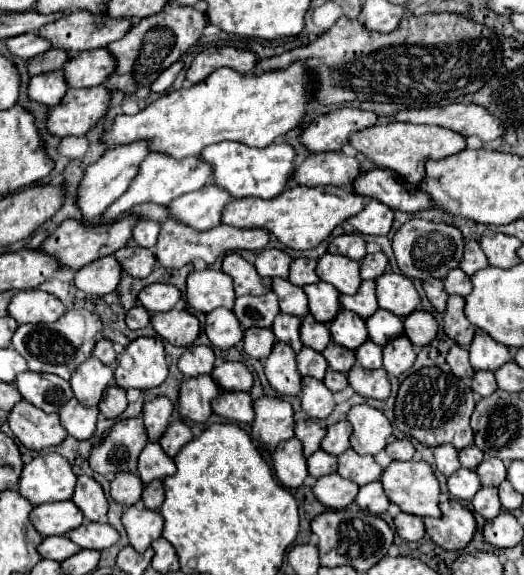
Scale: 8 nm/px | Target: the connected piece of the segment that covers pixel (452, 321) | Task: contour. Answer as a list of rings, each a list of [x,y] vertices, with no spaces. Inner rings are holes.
[[[451,295],[447,301],[447,309],[443,313],[443,331],[447,337],[451,337],[457,345],[461,345],[463,349],[469,349],[469,343],[473,339],[475,327],[469,325],[465,313],[463,313],[463,297],[459,295]]]

